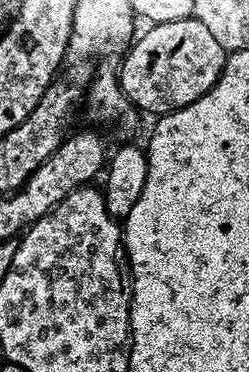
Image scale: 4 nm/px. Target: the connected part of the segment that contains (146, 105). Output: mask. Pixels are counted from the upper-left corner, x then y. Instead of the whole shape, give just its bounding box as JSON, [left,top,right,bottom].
[120,18,227,118]

